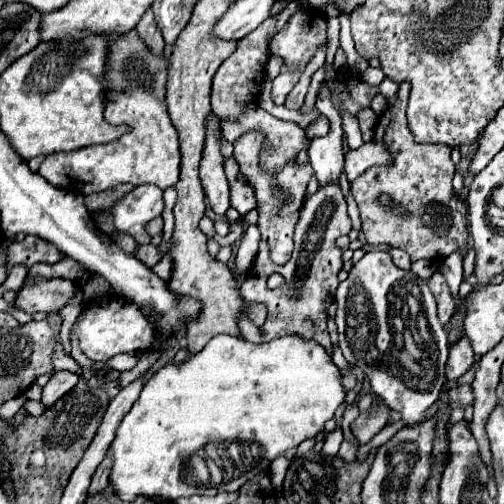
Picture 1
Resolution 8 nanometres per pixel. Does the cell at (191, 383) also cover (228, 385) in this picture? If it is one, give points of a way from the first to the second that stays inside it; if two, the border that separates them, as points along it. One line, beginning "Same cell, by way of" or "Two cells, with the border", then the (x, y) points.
Same cell, by way of (210, 378)

